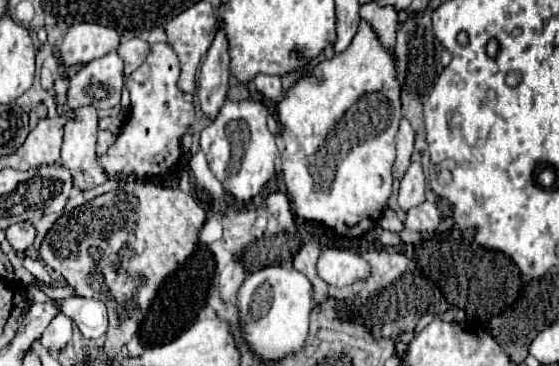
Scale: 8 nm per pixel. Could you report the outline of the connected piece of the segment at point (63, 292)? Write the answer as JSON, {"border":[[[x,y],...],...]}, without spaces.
{"border":[[[40,282],[43,291],[53,299],[63,299],[71,296],[75,296],[74,290],[70,286],[65,287],[53,287],[52,285]]]}

